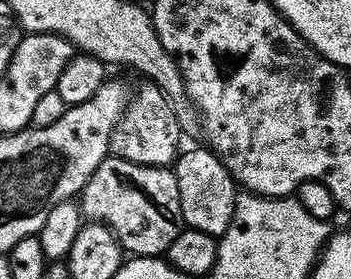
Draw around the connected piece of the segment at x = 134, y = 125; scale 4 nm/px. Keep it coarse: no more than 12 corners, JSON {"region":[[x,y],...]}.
{"region":[[143,83],[111,137],[114,156],[170,166],[181,126],[156,85]]}

